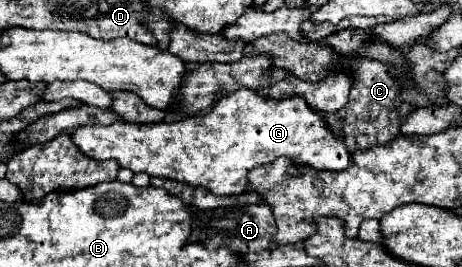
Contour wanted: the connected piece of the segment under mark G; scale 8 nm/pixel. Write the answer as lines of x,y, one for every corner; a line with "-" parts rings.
245,87
221,97
205,115
199,113
185,121
85,125
75,129
71,139
91,159
117,159
121,167
133,173
145,171
153,177
167,177
193,187
203,185
217,195
243,193
249,185
247,173
281,155
321,171
343,171
349,167
351,157
345,135
333,133
325,125
323,115
311,109
303,97
291,95
275,101

